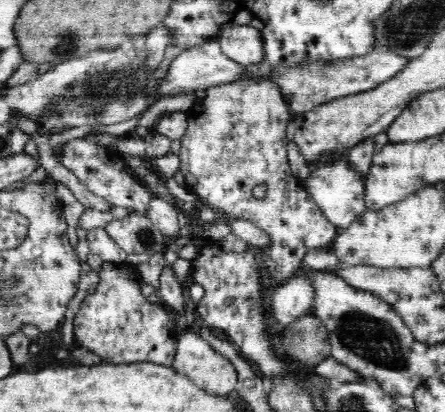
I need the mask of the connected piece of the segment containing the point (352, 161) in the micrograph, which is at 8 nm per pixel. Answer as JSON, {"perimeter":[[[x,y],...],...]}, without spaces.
{"perimeter":[[[382,132],[356,143],[345,154],[348,166],[354,171],[359,171],[366,178],[372,166],[372,159],[388,142],[387,132]]]}

